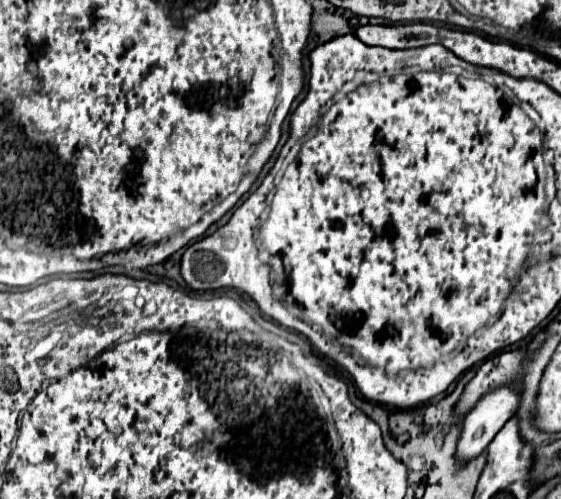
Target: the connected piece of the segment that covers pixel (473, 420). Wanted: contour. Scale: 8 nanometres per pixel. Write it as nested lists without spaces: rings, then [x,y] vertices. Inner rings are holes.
[[[501,386],[499,390],[493,390],[491,396],[481,398],[475,410],[465,416],[455,448],[455,460],[459,464],[467,464],[483,454],[495,434],[513,416],[515,406],[519,406],[519,394],[515,394],[515,390],[507,390],[507,386]]]

